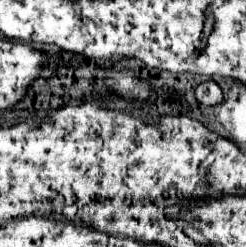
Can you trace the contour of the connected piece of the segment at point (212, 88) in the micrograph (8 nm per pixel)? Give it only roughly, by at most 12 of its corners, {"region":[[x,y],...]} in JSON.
{"region":[[216,82],[197,87],[200,104],[214,106],[222,102],[222,90]]}

